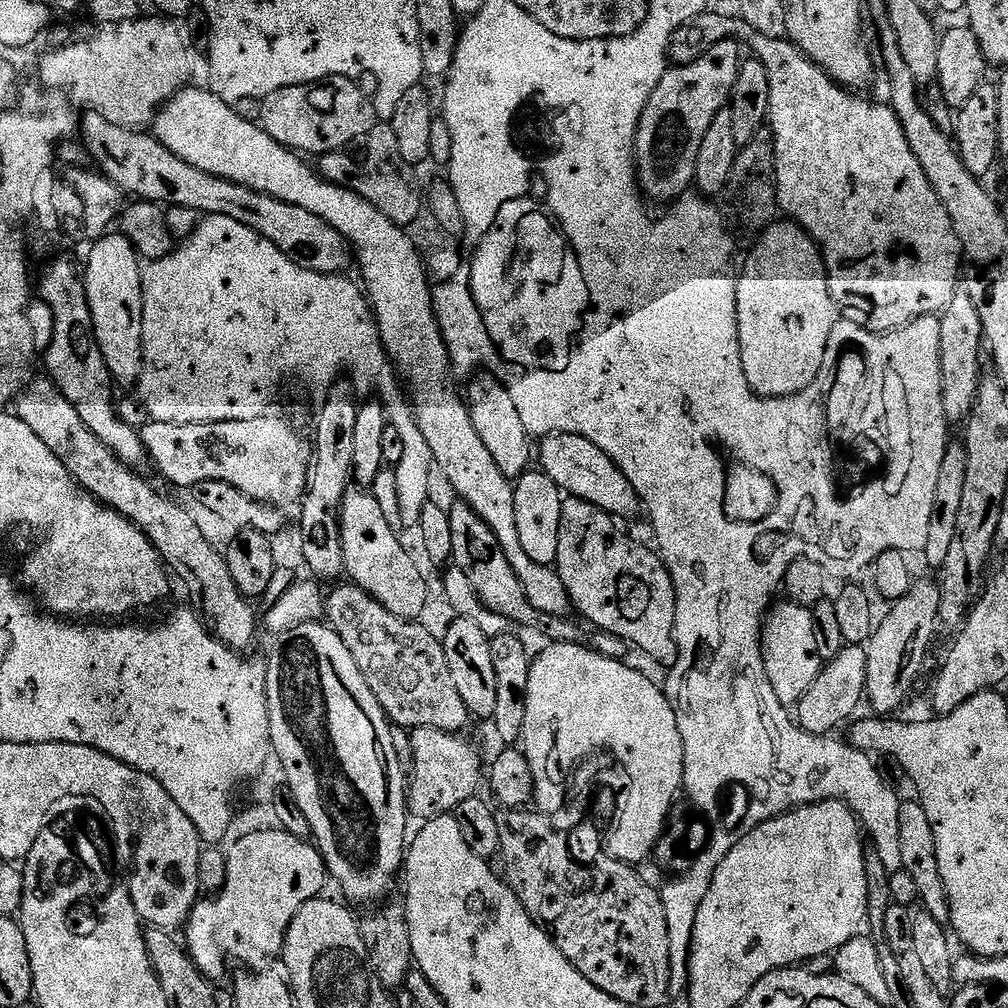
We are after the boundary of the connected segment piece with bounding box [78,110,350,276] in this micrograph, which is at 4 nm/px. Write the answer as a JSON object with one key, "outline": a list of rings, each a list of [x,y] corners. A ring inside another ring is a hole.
{"outline":[[[88,110],[83,115],[78,132],[81,132],[79,135],[91,163],[129,197],[150,200],[161,206],[186,206],[204,216],[234,218],[234,222],[242,222],[242,226],[250,226],[250,230],[274,242],[274,246],[295,264],[318,274],[335,276],[345,271],[348,260],[350,264],[347,240],[330,226],[330,222],[322,222],[318,214],[310,214],[310,210],[302,210],[302,206],[282,202],[221,176],[206,174],[206,170],[198,170],[198,166],[190,166],[190,162],[182,162],[182,158],[170,154],[170,150],[147,131],[107,120],[100,112]]]}

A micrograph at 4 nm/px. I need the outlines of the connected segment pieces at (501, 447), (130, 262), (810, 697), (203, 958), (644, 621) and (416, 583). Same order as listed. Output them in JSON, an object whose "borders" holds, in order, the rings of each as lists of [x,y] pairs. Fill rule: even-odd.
{"borders":[[[[477,373],[470,381],[468,386],[468,396],[466,392],[466,403],[471,414],[471,421],[478,436],[486,445],[486,451],[494,457],[494,463],[498,470],[507,480],[515,481],[517,478],[529,471],[531,462],[534,460],[534,448],[530,446],[531,439],[525,429],[525,422],[518,415],[518,408],[506,390],[499,377],[492,373]]],[[[105,234],[91,245],[88,252],[88,269],[83,269],[84,289],[92,315],[92,330],[102,350],[102,358],[117,385],[135,385],[144,369],[144,347],[142,346],[142,260],[135,246],[122,234]]],[[[845,646],[834,659],[821,667],[814,686],[806,690],[806,694],[794,708],[794,716],[801,730],[815,736],[826,736],[835,733],[839,724],[847,725],[859,713],[856,711],[860,708],[860,700],[862,704],[866,696],[864,687],[867,657],[867,647]]],[[[283,828],[266,833],[249,834],[226,852],[226,880],[215,893],[214,898],[201,898],[196,901],[182,936],[186,941],[189,956],[200,967],[200,973],[213,982],[224,976],[224,963],[228,959],[241,960],[244,966],[260,966],[271,956],[279,957],[284,950],[284,935],[298,910],[306,902],[317,899],[324,888],[324,880],[329,879],[328,868],[315,843],[285,832]]],[[[565,499],[556,573],[568,591],[571,607],[577,608],[593,629],[627,640],[633,649],[641,648],[650,659],[671,666],[678,658],[674,582],[659,555],[631,540],[616,524],[613,517],[590,502]]],[[[352,486],[344,496],[339,509],[340,538],[342,558],[344,559],[344,572],[347,579],[360,587],[366,594],[370,594],[390,614],[403,620],[415,621],[424,612],[428,604],[428,584],[416,565],[416,560],[404,549],[404,544],[399,540],[397,529],[386,522],[386,514],[382,514],[382,506],[373,498],[371,491],[360,486]]]]}

